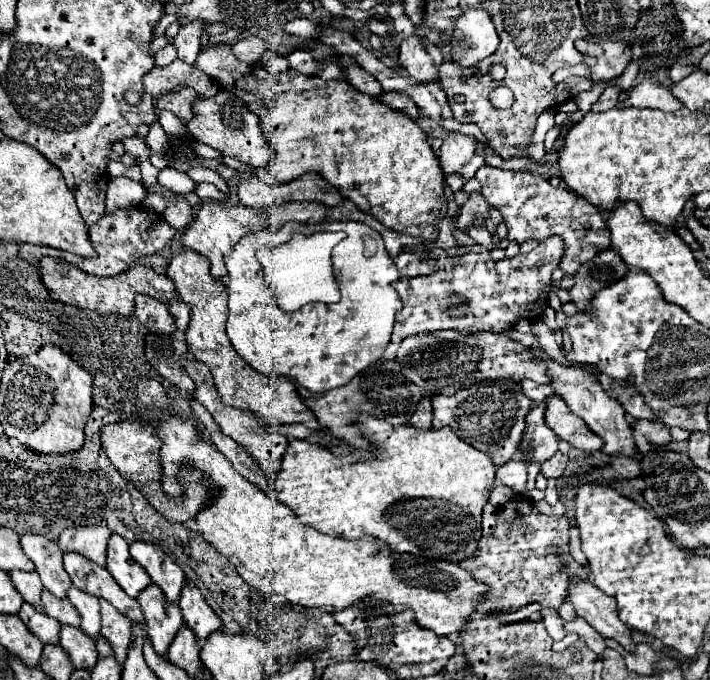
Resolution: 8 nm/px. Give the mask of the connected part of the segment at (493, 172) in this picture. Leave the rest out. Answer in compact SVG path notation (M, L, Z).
M491 165L479 167L475 177L483 187L481 193L487 203L501 211L509 231L509 239L523 243L531 237L543 241L549 235L561 235L565 241L565 263L569 261L569 271L575 273L579 265L583 265L583 261L595 257L599 249L609 247L611 239L603 229L603 217L597 207L565 187L551 187L547 177L531 175L525 171L505 171Z

